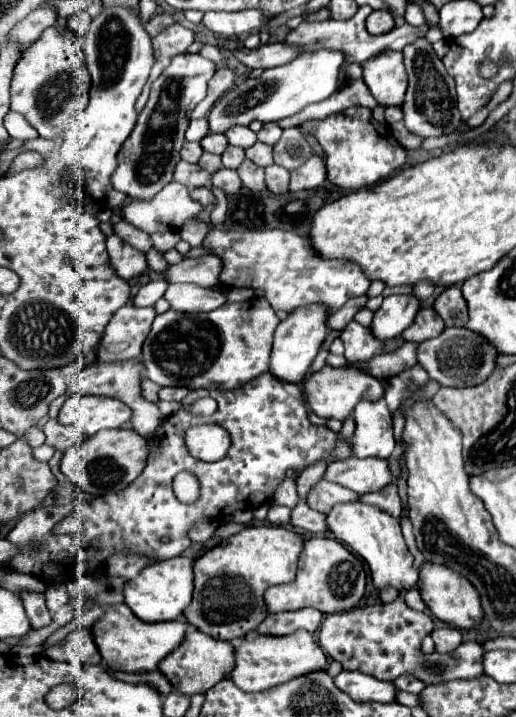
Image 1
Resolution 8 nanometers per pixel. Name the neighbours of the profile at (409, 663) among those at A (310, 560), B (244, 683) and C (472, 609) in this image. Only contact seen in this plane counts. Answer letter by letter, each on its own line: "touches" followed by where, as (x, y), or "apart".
A: touches (341, 611)
B: touches (322, 649)
C: touches (431, 615)

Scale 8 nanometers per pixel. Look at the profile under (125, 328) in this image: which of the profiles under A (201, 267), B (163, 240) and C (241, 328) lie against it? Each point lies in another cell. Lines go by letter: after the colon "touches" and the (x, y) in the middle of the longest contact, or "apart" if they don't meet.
A: apart
B: apart
C: touches (148, 332)

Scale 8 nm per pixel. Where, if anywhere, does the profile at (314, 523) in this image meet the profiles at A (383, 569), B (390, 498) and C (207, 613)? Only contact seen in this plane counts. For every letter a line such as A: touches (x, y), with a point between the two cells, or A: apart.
A: touches (325, 522)
B: apart
C: touches (294, 528)

